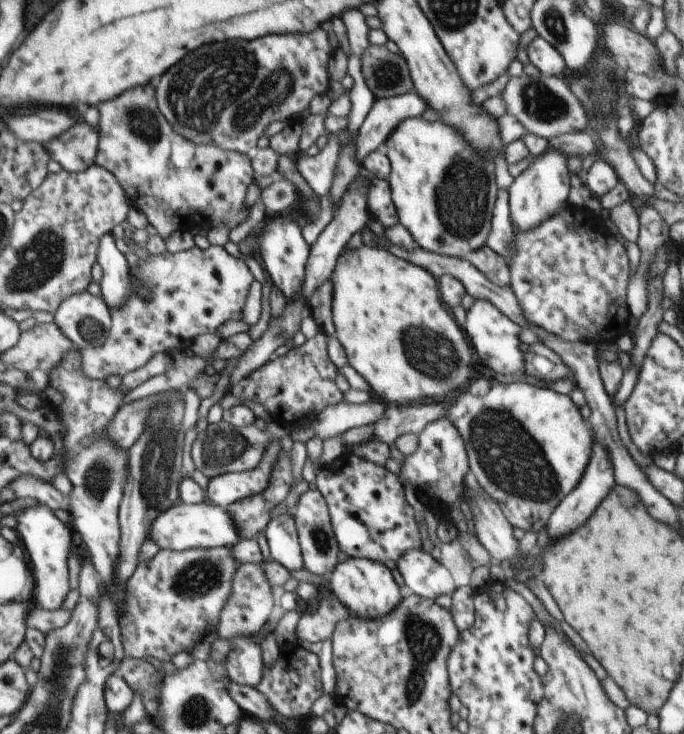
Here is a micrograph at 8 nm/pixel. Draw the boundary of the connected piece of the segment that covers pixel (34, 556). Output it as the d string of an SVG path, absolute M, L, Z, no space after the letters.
M43 504L30 507L15 514L18 525L15 528L19 542L26 545L30 560L33 561L34 576L36 577L36 591L34 604L46 610L60 609L63 606L66 594L70 592L68 586L68 556L72 546L70 530L48 510Z

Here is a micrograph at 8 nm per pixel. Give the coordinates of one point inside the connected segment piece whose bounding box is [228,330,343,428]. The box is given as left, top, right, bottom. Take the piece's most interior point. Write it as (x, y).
(296, 388)

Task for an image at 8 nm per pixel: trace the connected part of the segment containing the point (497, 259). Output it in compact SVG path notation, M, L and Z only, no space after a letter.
M487 244L471 252L468 259L480 272L483 272L493 283L504 286L510 284L509 264L504 257L494 252Z

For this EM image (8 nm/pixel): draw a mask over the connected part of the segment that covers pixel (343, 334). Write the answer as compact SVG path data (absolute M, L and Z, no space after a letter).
M362 245L343 251L330 279L333 282L331 309L335 336L344 347L350 366L370 384L374 398L388 405L404 406L441 401L465 392L472 376L471 345L441 299L438 280L431 272L380 247Z

